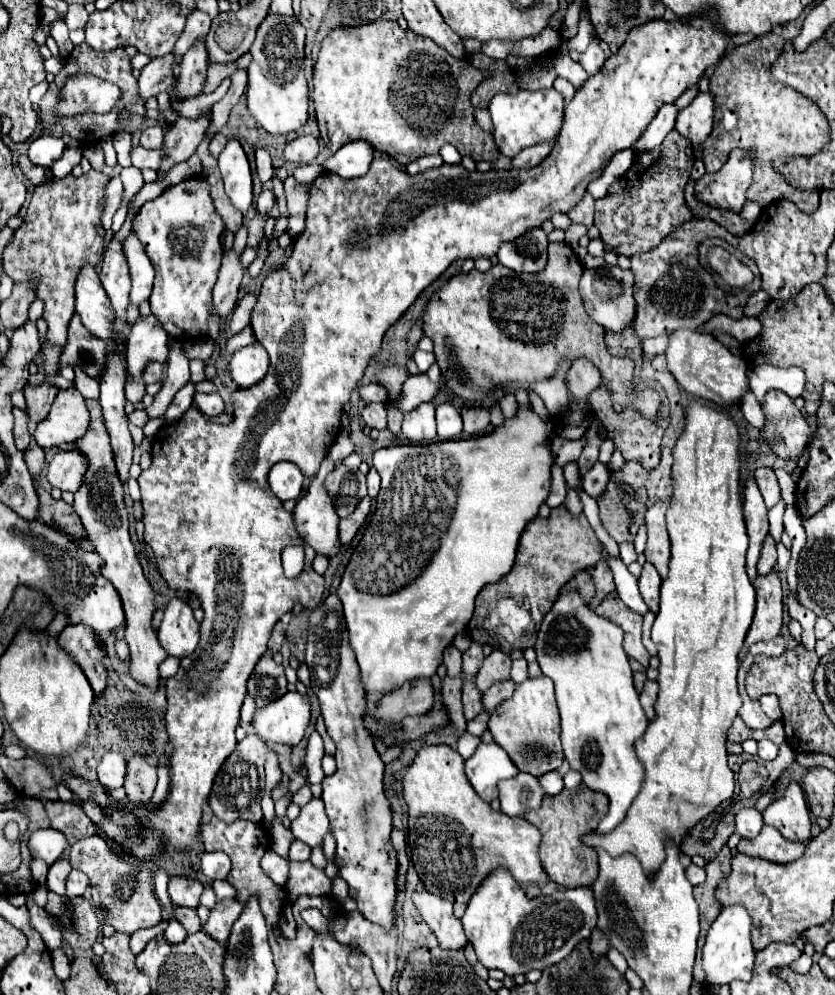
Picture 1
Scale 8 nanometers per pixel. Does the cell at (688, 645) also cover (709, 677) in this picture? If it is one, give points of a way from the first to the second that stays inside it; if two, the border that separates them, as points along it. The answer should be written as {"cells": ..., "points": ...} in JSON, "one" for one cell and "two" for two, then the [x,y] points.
{"cells":"one","points":[[703,675]]}

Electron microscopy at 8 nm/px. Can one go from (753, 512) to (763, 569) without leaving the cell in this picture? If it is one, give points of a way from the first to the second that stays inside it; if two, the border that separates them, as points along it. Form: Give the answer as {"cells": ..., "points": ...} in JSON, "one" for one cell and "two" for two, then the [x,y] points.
{"cells":"two","points":[[758,575],[757,564],[760,560],[760,555],[762,552],[764,541],[767,539],[767,536],[769,535]]}

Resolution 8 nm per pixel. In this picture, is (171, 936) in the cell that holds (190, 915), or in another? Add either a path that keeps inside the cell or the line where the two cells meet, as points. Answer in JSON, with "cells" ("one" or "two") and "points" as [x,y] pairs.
{"cells":"two","points":[[174,918],[184,926],[184,929],[189,934]]}

